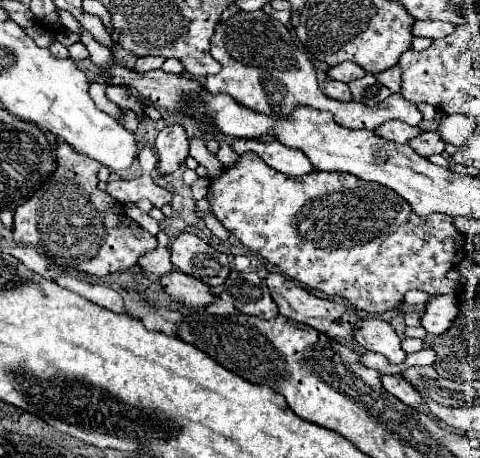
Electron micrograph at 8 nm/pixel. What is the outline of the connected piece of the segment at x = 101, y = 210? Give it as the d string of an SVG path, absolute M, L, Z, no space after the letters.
M63 141L57 143L55 155L57 155L57 169L51 175L51 179L47 179L47 183L43 183L43 187L39 187L37 193L33 193L33 197L27 203L23 203L15 209L15 217L13 217L13 239L15 239L15 243L33 245L49 261L53 261L61 267L71 267L75 271L95 275L95 277L105 277L105 275L115 273L115 271L127 271L131 265L137 263L137 259L145 251L155 249L157 239L141 227L129 229L127 227L129 219L123 213L121 203L111 199L111 195L107 195L105 191L97 189L97 181L99 181L97 171L101 167L97 161L75 153Z

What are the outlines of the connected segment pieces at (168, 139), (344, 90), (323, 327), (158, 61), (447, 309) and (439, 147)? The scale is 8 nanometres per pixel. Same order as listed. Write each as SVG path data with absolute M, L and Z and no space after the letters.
M167 125L155 141L157 147L157 159L159 159L159 173L161 175L171 175L173 171L179 169L179 165L187 159L189 155L189 143L187 143L187 133L181 125Z
M327 79L325 81L325 93L327 97L335 99L335 101L351 101L351 91L349 91L349 85L341 83L341 81L331 81Z
M267 275L265 283L269 287L269 293L271 293L273 301L279 305L279 313L285 315L287 319L293 319L293 321L299 321L303 325L309 325L309 327L325 333L331 339L341 339L341 337L349 339L349 337L353 337L353 327L357 325L359 317L347 305L335 303L335 301L327 301L327 299L319 299L319 297L311 295L309 291L305 291L301 285L291 283L291 279L287 279L283 275Z
M147 55L147 57L137 57L137 63L135 63L135 71L139 71L139 73L145 73L145 71L161 69L163 61L165 61L163 57L151 57L151 55Z
M455 293L437 295L425 305L425 311L421 315L421 327L431 335L441 335L451 327L453 319L457 317L457 311L459 309Z
M429 131L429 133L421 133L419 137L411 139L409 145L423 157L431 157L435 153L443 153L445 149L445 141L441 139L441 135L437 131Z

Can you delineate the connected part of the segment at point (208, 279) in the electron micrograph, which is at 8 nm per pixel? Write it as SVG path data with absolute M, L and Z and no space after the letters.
M181 233L171 245L171 263L175 269L193 275L205 285L223 285L229 277L227 255L215 251L195 233Z

